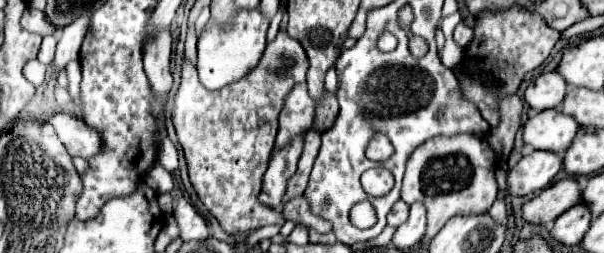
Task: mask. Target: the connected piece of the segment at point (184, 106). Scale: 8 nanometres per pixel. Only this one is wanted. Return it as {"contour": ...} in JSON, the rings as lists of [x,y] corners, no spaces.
{"contour":[[[279,31],[277,39],[267,45],[259,65],[245,75],[241,81],[231,83],[229,87],[223,87],[217,93],[207,91],[197,77],[197,69],[191,63],[183,63],[181,73],[181,87],[175,97],[175,111],[173,111],[173,123],[177,129],[177,139],[183,147],[183,155],[189,167],[189,179],[203,201],[203,205],[209,209],[209,213],[219,221],[221,229],[229,235],[245,235],[255,227],[261,225],[283,225],[285,217],[279,209],[263,205],[257,197],[263,187],[263,175],[267,171],[267,163],[271,157],[271,149],[275,147],[275,135],[277,135],[277,117],[283,107],[283,99],[287,97],[287,91],[295,85],[305,81],[307,73],[307,55],[299,41],[291,39],[285,31]]]}

